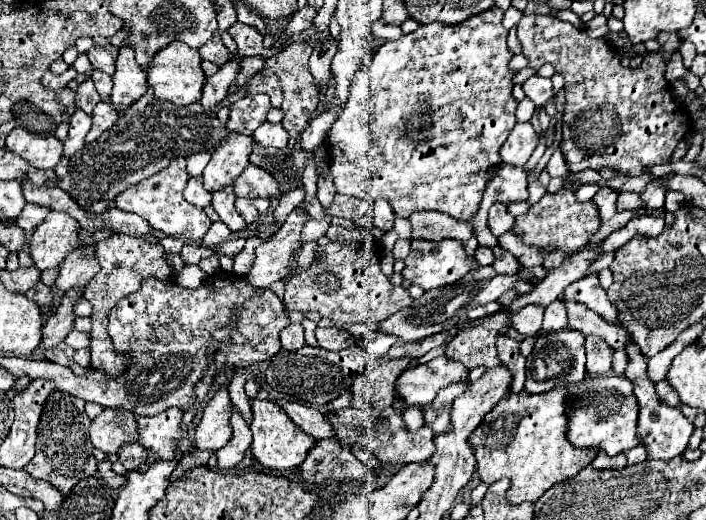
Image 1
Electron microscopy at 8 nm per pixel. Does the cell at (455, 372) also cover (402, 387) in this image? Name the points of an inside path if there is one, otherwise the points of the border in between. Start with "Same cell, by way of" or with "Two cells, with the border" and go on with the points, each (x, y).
Same cell, by way of (402, 382)

